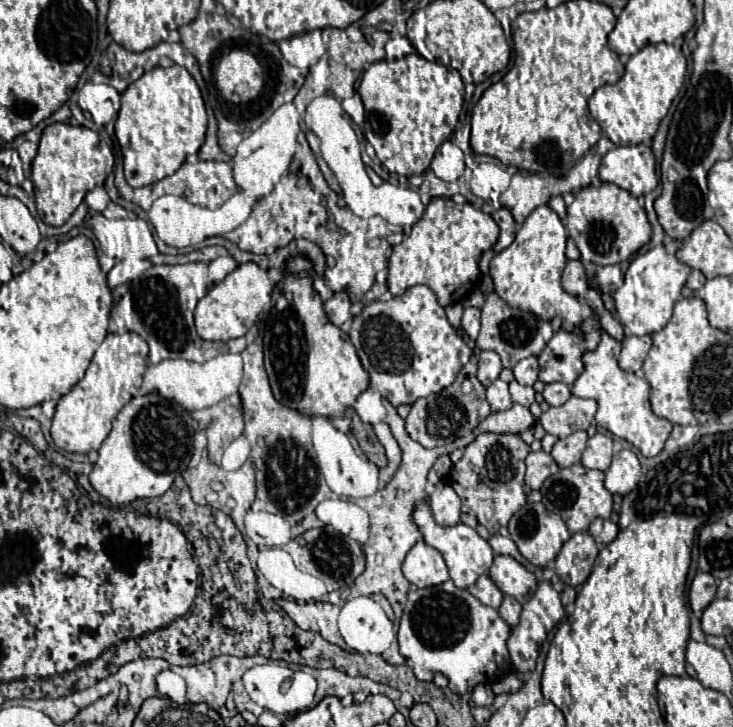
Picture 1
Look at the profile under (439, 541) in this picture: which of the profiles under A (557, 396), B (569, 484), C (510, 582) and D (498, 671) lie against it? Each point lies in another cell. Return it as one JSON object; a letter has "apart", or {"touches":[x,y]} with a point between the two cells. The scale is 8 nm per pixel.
{"A":"apart","B":"apart","C":{"touches":[491,564]},"D":{"touches":[456,585]}}

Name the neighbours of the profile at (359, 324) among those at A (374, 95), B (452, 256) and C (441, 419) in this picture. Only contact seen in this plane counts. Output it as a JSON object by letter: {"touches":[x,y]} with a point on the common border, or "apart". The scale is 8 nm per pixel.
{"A":"apart","B":{"touches":[427,287]},"C":{"touches":[438,391]}}

